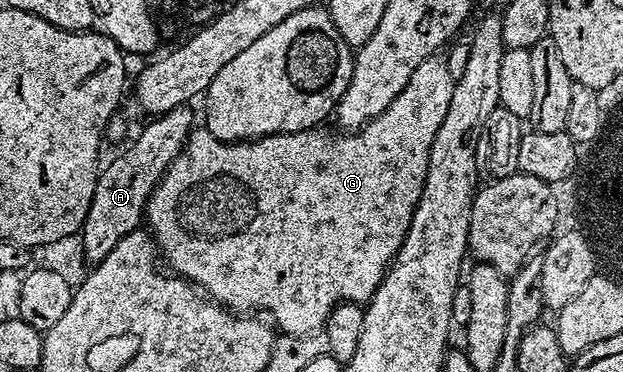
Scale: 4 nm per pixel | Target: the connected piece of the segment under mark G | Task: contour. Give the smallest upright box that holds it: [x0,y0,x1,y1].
[144,52,454,336]

